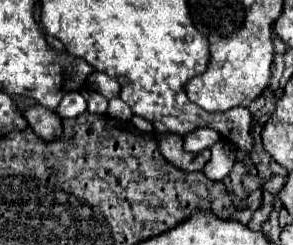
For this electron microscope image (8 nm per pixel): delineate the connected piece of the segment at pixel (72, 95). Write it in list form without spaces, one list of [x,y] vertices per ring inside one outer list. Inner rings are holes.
[[[68,92],[62,102],[56,108],[56,114],[64,120],[64,118],[74,118],[80,116],[86,110],[86,100],[78,94],[78,92]]]

